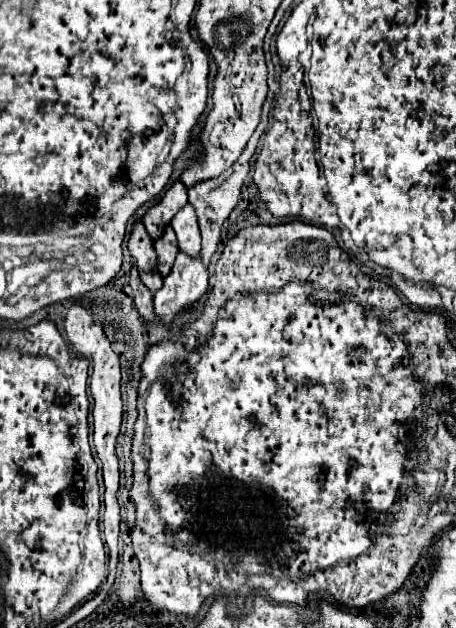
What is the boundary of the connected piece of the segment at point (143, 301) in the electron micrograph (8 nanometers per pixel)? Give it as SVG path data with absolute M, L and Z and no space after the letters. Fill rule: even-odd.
M132 268L132 280L130 286L134 290L134 306L140 314L140 318L144 322L154 322L154 308L152 308L152 294L148 292L148 288L138 280L138 272L136 268Z

